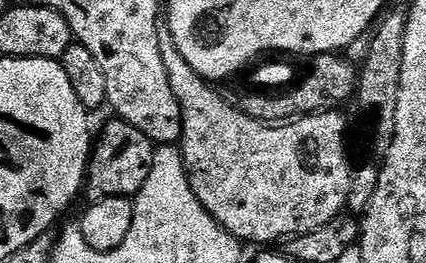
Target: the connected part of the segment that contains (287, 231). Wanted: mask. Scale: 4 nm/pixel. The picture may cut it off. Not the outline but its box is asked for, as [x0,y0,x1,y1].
[158,21,353,245]

